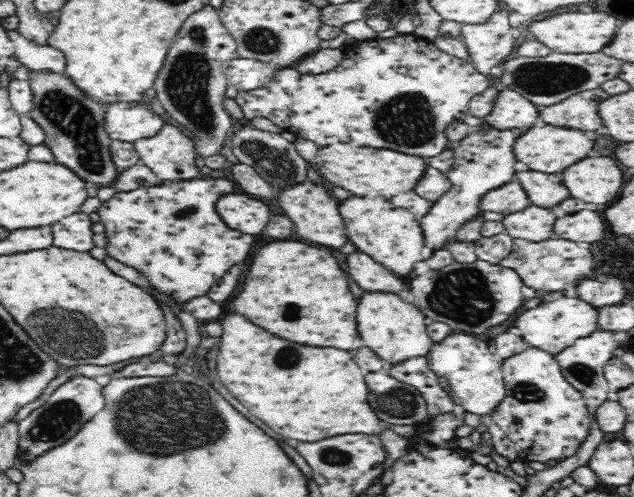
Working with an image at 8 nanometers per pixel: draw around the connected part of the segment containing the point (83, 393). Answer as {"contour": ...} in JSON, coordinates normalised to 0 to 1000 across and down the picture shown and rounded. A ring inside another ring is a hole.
{"contour":[[[117,755],[114,763],[98,771],[69,813],[30,849],[30,901],[47,905],[47,922],[54,924],[84,899],[101,895],[107,883],[114,883],[114,877],[123,871],[123,863],[132,851],[139,851],[164,817],[161,775],[145,759]]]}

